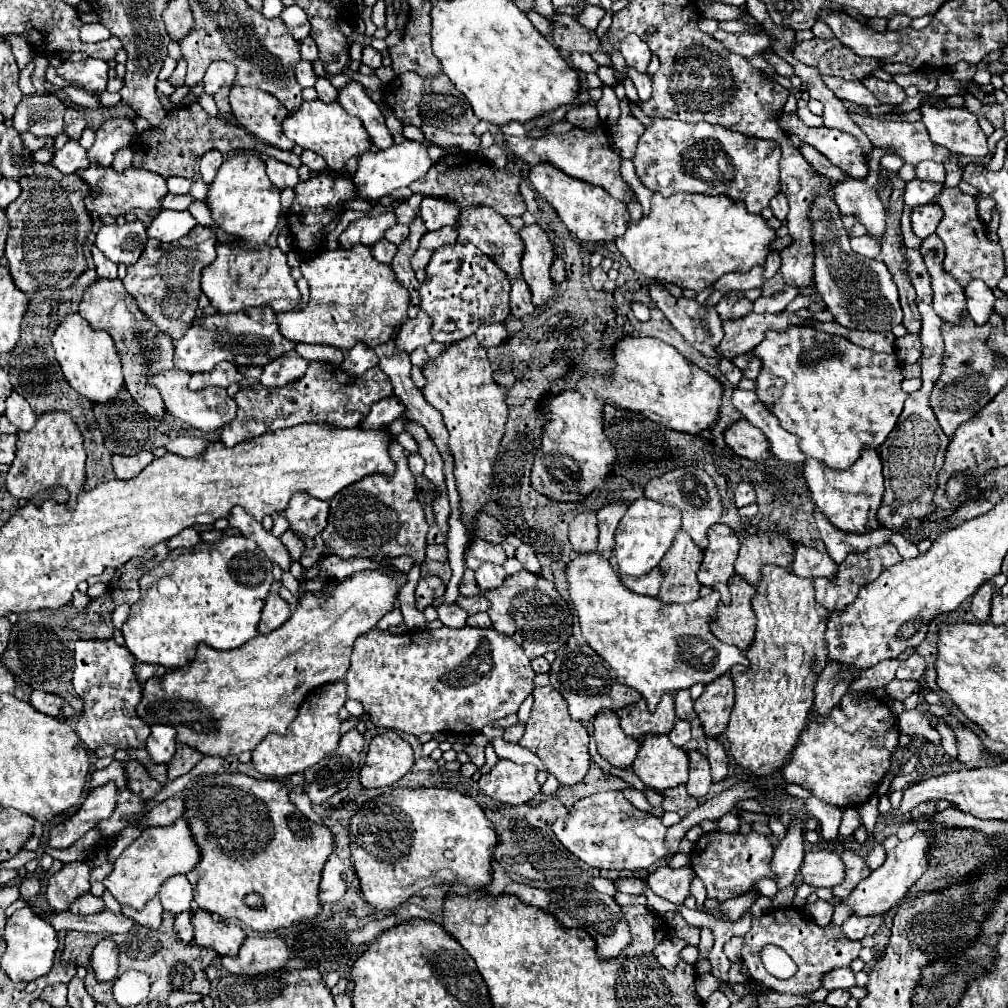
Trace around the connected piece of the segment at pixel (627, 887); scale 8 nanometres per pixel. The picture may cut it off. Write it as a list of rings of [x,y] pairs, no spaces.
[[[634,876],[632,878],[618,878],[618,880],[614,880],[614,884],[616,884],[616,890],[626,892],[626,894],[642,894],[642,886],[644,886],[644,882]]]

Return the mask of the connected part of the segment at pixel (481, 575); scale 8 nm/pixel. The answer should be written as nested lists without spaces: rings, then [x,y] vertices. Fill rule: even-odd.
[[[484,562],[476,570],[476,582],[482,590],[490,590],[490,588],[500,586],[504,578],[506,578],[506,570],[502,566],[494,566],[492,562]]]

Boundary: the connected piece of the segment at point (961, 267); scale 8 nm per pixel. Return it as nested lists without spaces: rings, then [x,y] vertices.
[[[944,188],[936,198],[936,204],[944,212],[936,234],[946,246],[946,270],[958,280],[960,286],[966,286],[970,280],[980,278],[986,282],[986,286],[994,288],[1004,276],[1004,254],[1002,248],[998,244],[992,244],[986,236],[986,224],[978,216],[978,200],[970,194],[960,192],[958,188]]]

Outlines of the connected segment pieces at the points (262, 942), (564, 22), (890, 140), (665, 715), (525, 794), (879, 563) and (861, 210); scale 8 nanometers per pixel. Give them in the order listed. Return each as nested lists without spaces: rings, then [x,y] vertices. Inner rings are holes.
[[[248,936],[236,956],[220,956],[220,964],[232,974],[262,974],[284,968],[288,962],[288,946],[282,938]]]
[[[556,14],[554,18],[554,28],[552,28],[552,40],[562,52],[588,52],[594,54],[600,46],[600,40],[594,30],[584,28],[578,20],[566,16],[566,14]]]
[[[850,114],[850,118],[856,122],[856,126],[868,136],[868,140],[872,142],[874,148],[882,148],[888,150],[896,156],[900,156],[906,164],[920,164],[924,160],[934,160],[934,162],[946,162],[946,158],[952,156],[950,150],[946,150],[944,146],[934,146],[934,142],[930,142],[928,134],[926,134],[926,126],[922,126],[922,122],[894,122],[894,120],[878,120],[872,116],[862,116],[862,114]]]
[[[666,692],[658,702],[656,712],[650,712],[644,698],[640,698],[616,714],[620,716],[622,730],[632,738],[642,738],[646,734],[668,734],[676,722],[674,694]]]
[[[500,758],[490,772],[480,776],[478,784],[486,796],[516,806],[516,804],[526,804],[540,792],[536,774],[538,768],[534,764],[520,766]]]
[[[880,544],[880,546],[872,546],[866,552],[850,552],[842,564],[838,564],[838,572],[834,574],[834,580],[830,578],[814,578],[814,590],[816,590],[816,598],[818,602],[830,612],[830,610],[842,610],[842,606],[848,606],[850,602],[856,600],[860,586],[864,586],[866,582],[872,582],[874,578],[878,578],[878,574],[894,564],[898,564],[902,558],[898,554],[898,550],[892,544]]]
[[[850,178],[850,182],[840,182],[836,186],[836,200],[842,216],[858,218],[858,222],[868,228],[868,234],[882,242],[886,212],[882,210],[882,202],[878,202],[874,188],[866,186],[862,180]]]

